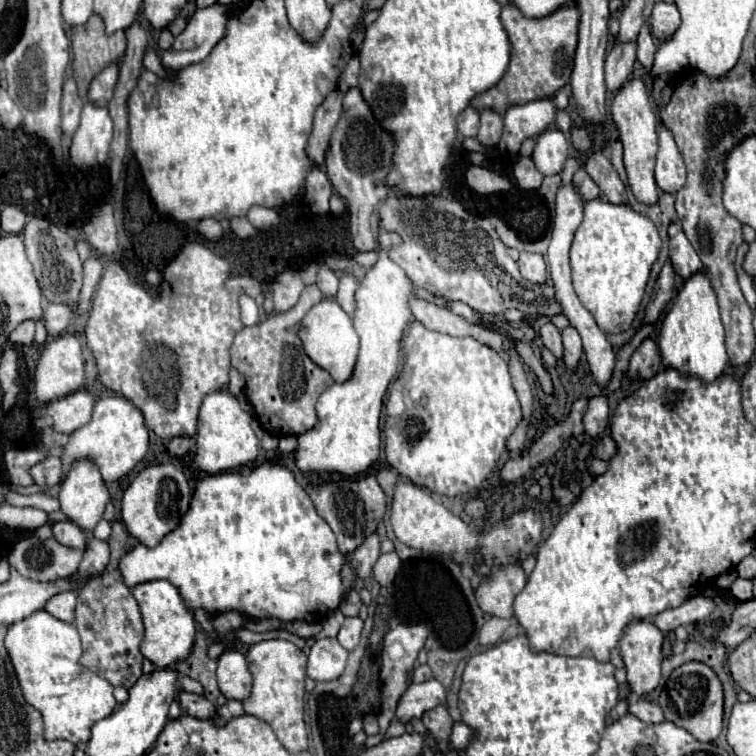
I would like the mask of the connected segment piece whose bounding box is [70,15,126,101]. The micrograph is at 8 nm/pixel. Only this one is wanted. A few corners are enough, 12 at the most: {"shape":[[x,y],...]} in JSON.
{"shape":[[92,15],[72,29],[72,71],[86,101],[90,81],[124,57],[126,35]]}

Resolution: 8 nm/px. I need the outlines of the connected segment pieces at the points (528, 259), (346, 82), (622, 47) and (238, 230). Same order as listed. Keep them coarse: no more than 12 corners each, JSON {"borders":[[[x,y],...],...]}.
{"borders":[[[522,251],[518,267],[524,279],[544,283],[542,255]],[[358,57],[348,61],[342,77],[340,91],[348,89],[358,85],[360,61]],[[636,41],[614,43],[606,55],[608,91],[632,73]],[[232,217],[230,227],[240,237],[252,237],[256,229],[246,217]]]}

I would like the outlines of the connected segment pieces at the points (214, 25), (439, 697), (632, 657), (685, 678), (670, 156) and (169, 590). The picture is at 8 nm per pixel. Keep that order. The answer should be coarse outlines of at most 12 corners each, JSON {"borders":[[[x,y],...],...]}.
{"borders":[[[226,5],[198,9],[162,53],[180,71],[200,63],[224,37]],[[430,679],[412,683],[400,697],[396,719],[410,723],[436,705],[446,689]],[[632,621],[620,639],[636,695],[660,681],[664,635]],[[704,663],[672,671],[658,697],[666,721],[714,741],[722,683]],[[662,125],[656,183],[676,193],[686,167],[672,133]],[[168,581],[132,587],[140,653],[156,667],[186,659],[196,623]]]}

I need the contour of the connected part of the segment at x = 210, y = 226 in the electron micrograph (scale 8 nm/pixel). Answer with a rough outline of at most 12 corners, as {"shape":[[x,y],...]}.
{"shape":[[216,219],[196,221],[206,239],[222,237],[222,225]]}

